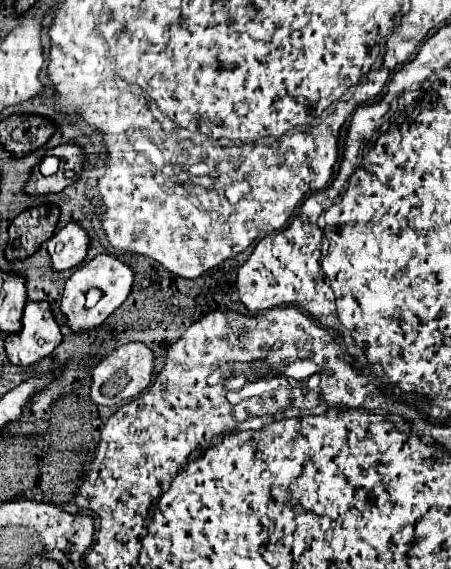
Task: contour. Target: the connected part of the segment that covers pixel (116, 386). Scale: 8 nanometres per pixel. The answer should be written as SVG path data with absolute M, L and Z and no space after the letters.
M130 342L120 346L120 350L114 350L114 356L108 354L92 372L92 384L90 384L90 400L98 406L122 406L130 398L138 396L144 388L148 388L152 380L152 368L154 368L154 354L148 350L142 342Z

